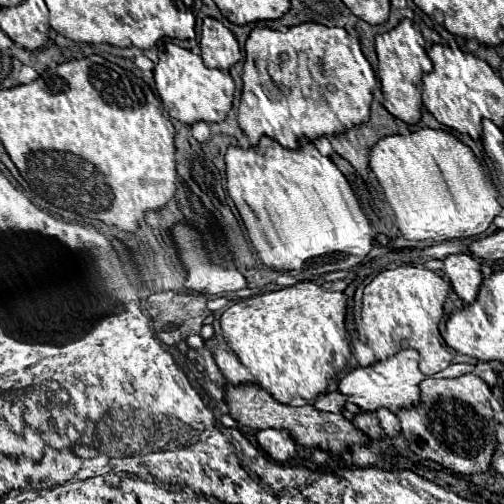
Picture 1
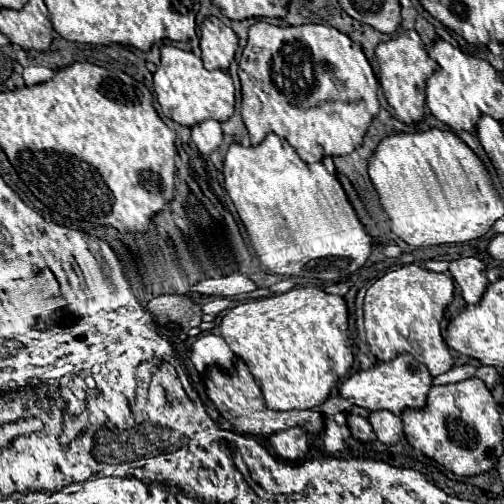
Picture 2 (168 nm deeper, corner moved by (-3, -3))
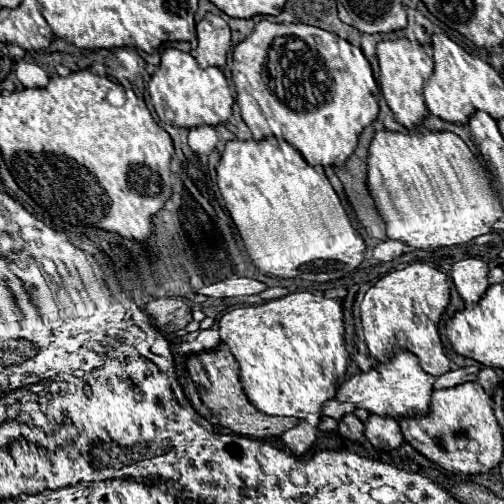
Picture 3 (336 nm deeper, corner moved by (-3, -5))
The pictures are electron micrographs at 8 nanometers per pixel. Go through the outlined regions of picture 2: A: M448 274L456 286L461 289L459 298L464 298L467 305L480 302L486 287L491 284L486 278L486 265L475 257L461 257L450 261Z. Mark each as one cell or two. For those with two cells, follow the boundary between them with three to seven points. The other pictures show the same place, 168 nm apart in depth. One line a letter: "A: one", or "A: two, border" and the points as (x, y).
A: one

